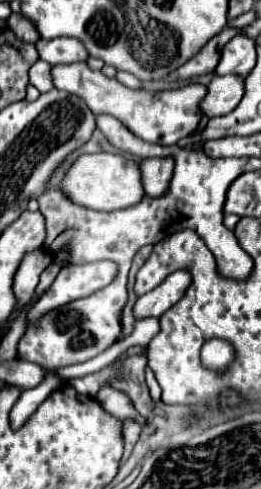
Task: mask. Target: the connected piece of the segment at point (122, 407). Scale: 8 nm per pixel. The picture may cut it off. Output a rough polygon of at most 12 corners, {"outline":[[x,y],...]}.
{"outline":[[104,386],[96,399],[113,416],[147,422],[128,396]]}

